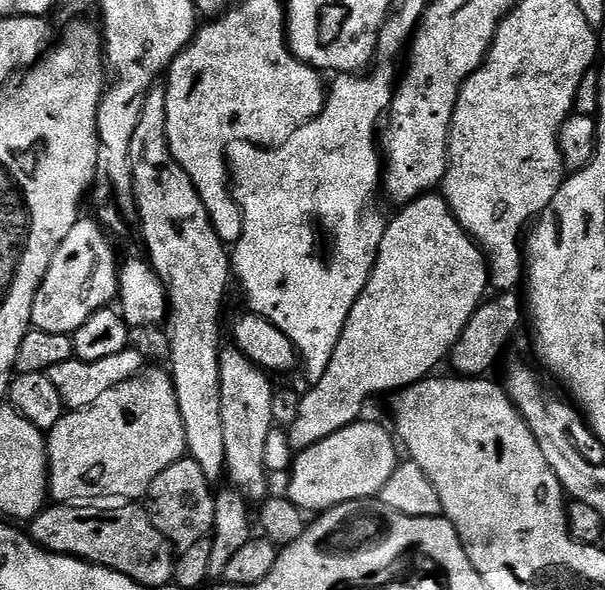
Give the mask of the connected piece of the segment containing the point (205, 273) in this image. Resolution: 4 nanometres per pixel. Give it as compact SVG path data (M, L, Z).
M161 86L154 87L150 92L145 92L144 98L141 100L142 112L140 113L140 121L136 121L136 133L132 133L132 145L130 146L130 170L134 173L134 196L136 198L136 217L142 221L142 237L146 241L146 249L148 254L148 262L154 271L160 277L160 281L166 290L166 298L168 300L168 318L165 320L164 328L166 327L166 339L170 342L170 364L168 370L171 379L174 380L174 388L176 389L176 399L180 405L180 417L184 421L184 437L186 438L186 450L189 458L196 461L196 465L200 465L200 469L204 472L204 477L208 477L211 485L218 483L218 478L223 478L226 475L226 458L224 457L224 420L220 418L220 355L224 350L224 342L222 343L222 327L218 322L222 319L222 302L226 299L226 290L229 289L230 283L232 287L232 255L228 250L227 244L220 241L220 237L216 237L216 229L212 229L212 221L208 217L208 209L204 209L204 201L200 201L200 193L196 193L196 185L192 185L192 181L188 177L188 173L184 173L182 166L177 163L172 157L170 146L168 145L168 109L166 108L166 92Z

